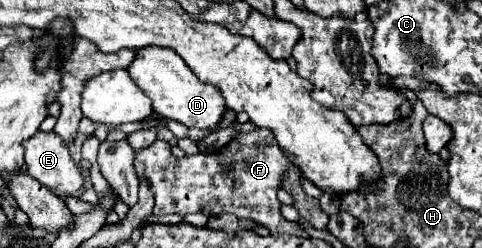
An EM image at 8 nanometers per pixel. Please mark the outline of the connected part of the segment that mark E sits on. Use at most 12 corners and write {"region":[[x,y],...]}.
{"region":[[57,133],[23,143],[27,173],[63,195],[83,187],[81,169]]}

